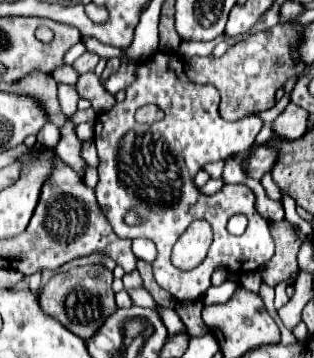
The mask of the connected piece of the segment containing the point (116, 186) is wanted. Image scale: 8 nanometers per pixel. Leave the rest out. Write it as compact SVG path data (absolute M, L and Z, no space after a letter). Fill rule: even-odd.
M157 51L151 59L137 63L135 81L127 87L127 97L121 103L115 103L113 109L99 113L95 121L95 145L99 155L99 183L95 187L97 203L117 237L147 237L157 245L157 259L153 263L155 281L177 301L203 295L209 289L215 267L223 265L233 273L239 269L241 273L257 271L275 251L269 221L257 213L255 195L247 185L225 185L219 193L207 197L201 195L193 183L195 173L205 163L227 159L229 155L247 149L263 127L263 119L257 115L245 117L237 123L221 119L217 113L219 101L215 85L193 83L185 75L183 61L175 51ZM147 103L157 105L165 117L149 125L137 123L135 111ZM131 207L147 219L143 225L129 227L123 223L123 215ZM237 213L243 213L249 219L247 231L241 237L233 237L227 231L227 222ZM195 219L211 223L213 243L199 267L181 271L171 265L171 249Z

